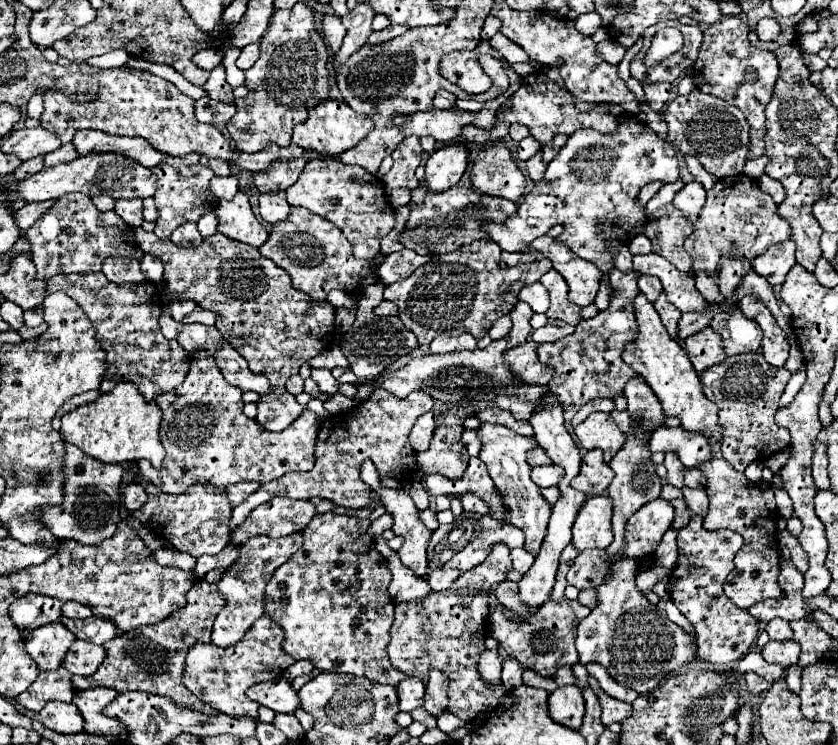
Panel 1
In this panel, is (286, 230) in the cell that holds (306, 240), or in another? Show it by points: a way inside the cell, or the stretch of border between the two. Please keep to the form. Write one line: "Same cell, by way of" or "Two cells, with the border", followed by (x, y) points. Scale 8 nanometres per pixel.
Same cell, by way of (295, 236)

